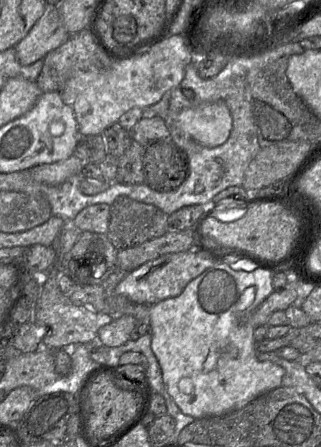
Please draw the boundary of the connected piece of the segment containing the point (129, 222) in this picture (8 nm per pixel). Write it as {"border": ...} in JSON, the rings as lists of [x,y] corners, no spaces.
{"border":[[[119,196],[110,205],[106,235],[117,250],[137,246],[167,231],[168,215],[152,204]]]}

